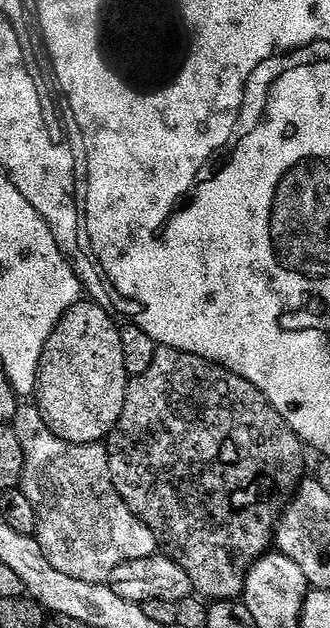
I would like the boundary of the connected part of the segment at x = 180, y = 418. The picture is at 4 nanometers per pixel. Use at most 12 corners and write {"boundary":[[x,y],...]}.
{"boundary":[[157,346],[114,488],[208,600],[239,599],[306,474],[225,366]]}

